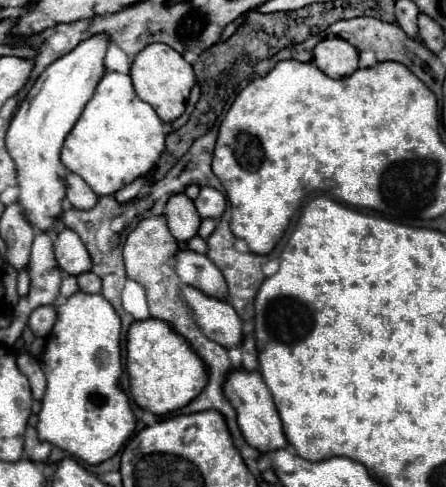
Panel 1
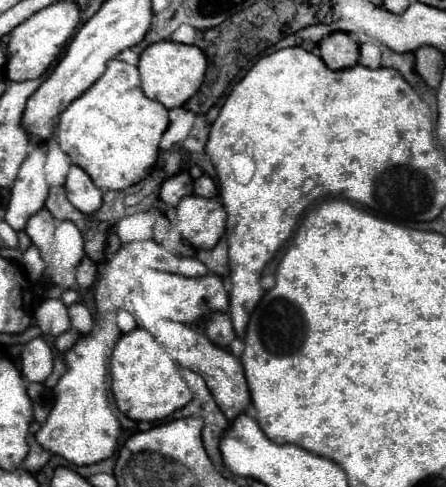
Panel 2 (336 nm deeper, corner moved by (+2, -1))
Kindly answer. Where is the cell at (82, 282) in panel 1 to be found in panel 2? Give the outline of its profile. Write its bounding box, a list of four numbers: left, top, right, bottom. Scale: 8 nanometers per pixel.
[76,255,98,291]

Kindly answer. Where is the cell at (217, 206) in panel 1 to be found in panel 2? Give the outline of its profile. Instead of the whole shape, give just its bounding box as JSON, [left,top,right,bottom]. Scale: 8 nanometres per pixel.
[194,175,216,197]

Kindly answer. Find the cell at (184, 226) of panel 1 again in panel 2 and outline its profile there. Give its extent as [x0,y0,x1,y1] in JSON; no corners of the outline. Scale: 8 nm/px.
[160,171,192,207]

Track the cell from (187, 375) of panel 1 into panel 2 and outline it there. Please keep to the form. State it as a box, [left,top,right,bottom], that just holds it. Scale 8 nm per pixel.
[110,329,192,421]

